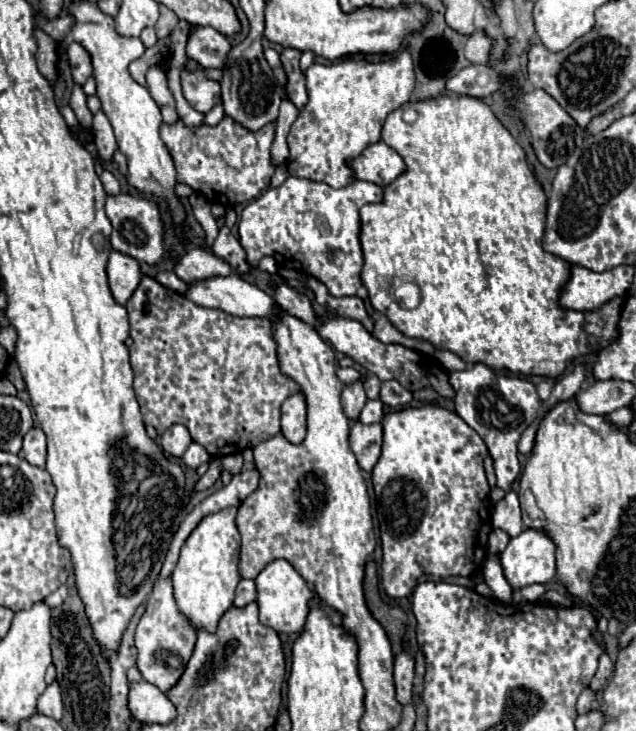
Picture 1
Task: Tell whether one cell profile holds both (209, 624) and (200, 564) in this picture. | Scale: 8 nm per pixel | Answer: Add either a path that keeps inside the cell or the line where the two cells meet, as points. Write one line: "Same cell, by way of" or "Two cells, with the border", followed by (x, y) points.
Same cell, by way of (207, 593)

